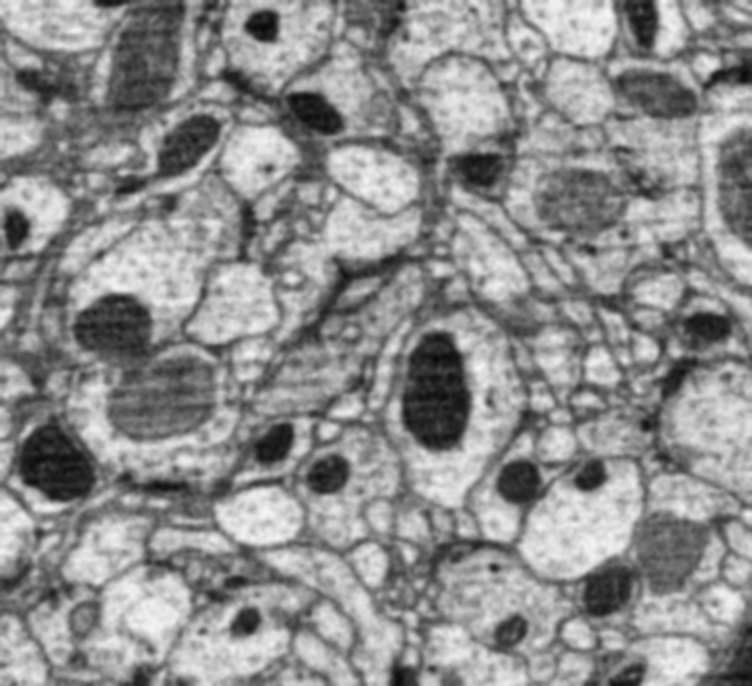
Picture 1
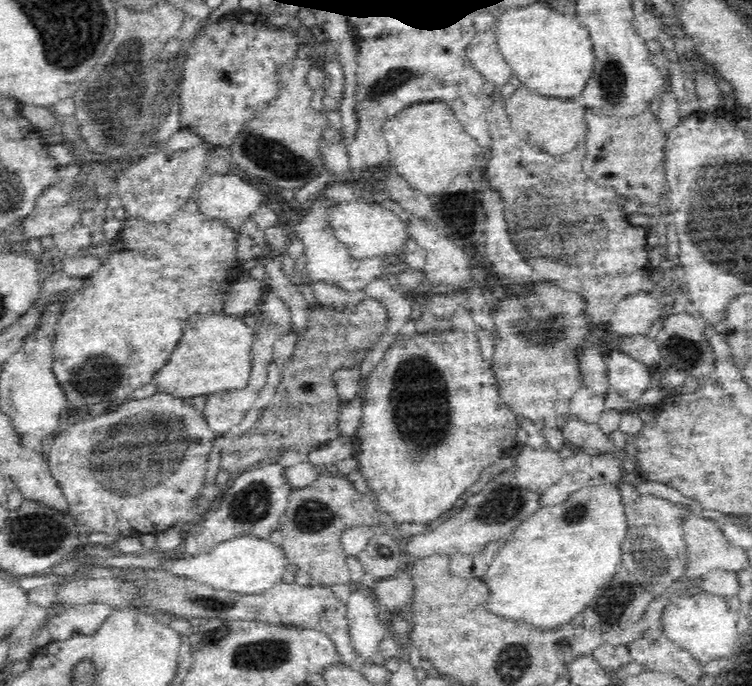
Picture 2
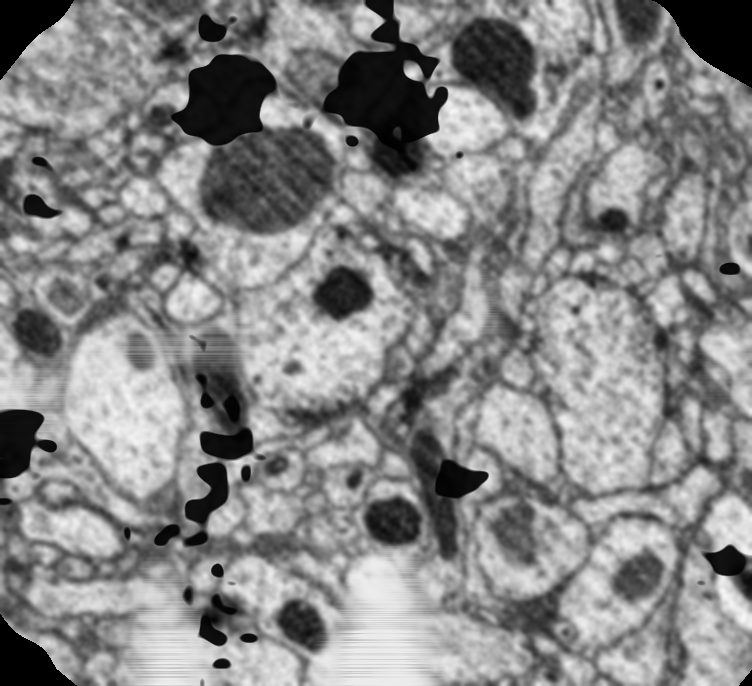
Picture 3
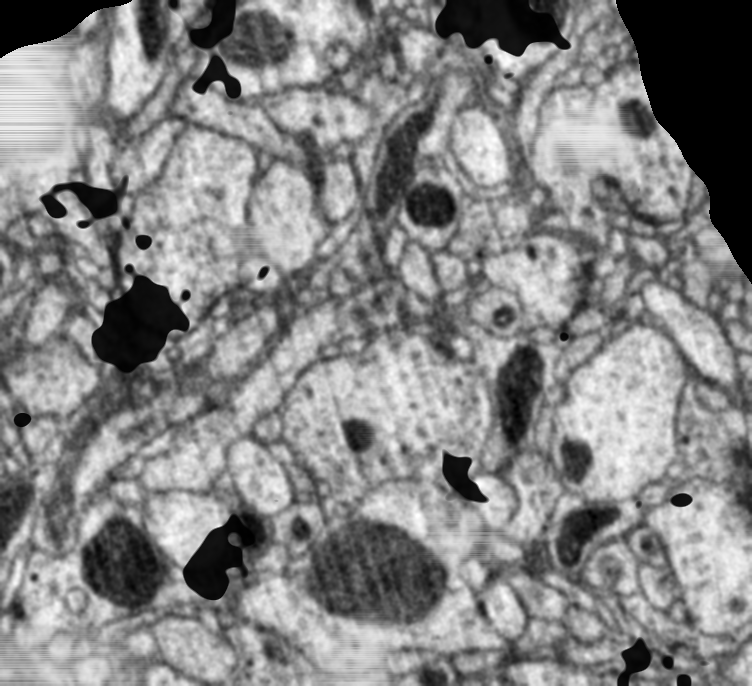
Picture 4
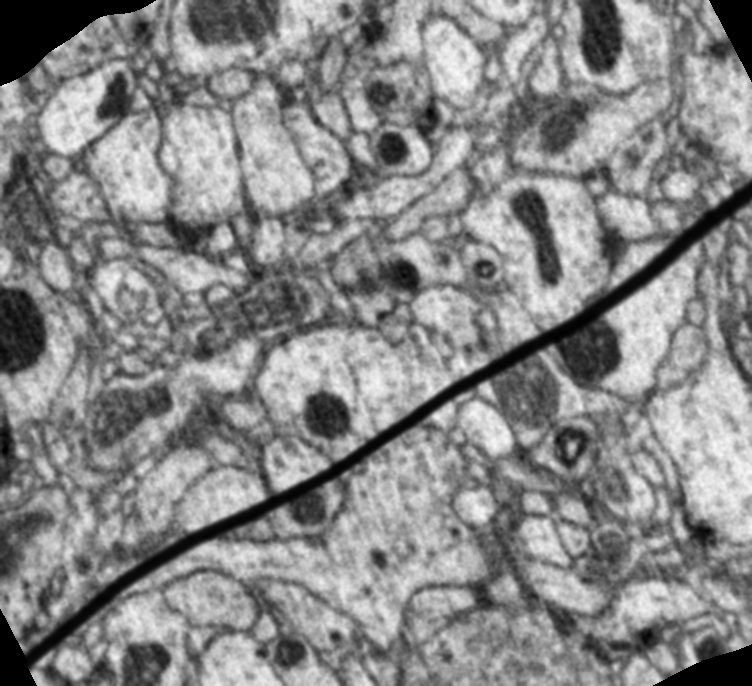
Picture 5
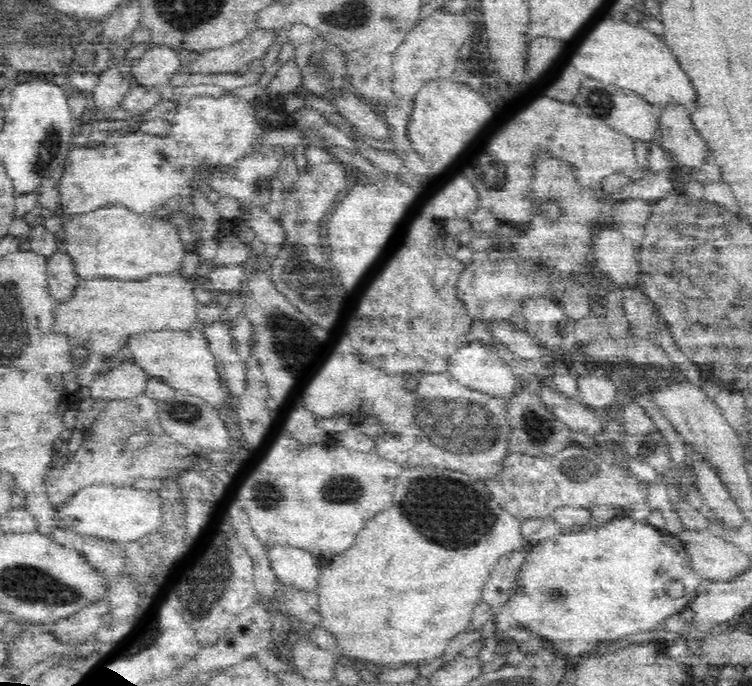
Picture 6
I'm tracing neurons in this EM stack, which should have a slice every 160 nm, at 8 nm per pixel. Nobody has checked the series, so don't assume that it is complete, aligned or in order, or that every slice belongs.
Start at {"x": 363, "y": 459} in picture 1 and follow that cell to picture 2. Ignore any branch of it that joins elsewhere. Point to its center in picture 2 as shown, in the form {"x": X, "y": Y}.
{"x": 317, "y": 513}

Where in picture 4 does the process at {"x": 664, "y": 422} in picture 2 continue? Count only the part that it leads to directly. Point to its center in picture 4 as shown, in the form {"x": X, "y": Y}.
{"x": 584, "y": 625}

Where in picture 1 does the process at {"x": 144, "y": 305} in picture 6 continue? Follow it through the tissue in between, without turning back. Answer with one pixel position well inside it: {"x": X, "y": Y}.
{"x": 239, "y": 302}

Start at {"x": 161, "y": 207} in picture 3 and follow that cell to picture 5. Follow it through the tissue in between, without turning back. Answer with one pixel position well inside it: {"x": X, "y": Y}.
{"x": 536, "y": 538}

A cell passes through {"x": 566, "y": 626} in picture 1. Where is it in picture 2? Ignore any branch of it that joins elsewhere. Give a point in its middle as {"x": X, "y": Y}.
{"x": 586, "y": 673}

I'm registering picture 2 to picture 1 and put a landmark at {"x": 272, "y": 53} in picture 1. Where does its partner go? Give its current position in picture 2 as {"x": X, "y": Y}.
{"x": 239, "y": 100}

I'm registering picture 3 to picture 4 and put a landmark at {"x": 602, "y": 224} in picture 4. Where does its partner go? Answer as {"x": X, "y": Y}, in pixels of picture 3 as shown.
{"x": 241, "y": 592}

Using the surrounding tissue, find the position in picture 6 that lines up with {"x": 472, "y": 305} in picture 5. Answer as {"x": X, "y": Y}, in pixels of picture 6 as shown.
{"x": 335, "y": 406}

